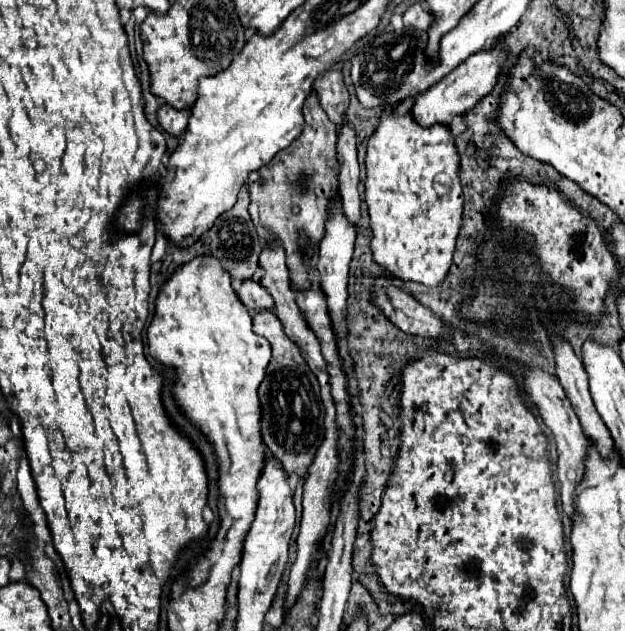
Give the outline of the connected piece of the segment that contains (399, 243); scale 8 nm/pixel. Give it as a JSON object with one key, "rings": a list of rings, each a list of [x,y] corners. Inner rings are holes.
{"rings":[[[385,107],[375,133],[367,145],[367,181],[365,181],[365,203],[371,215],[371,251],[373,259],[383,265],[393,277],[403,281],[419,281],[427,287],[435,287],[447,275],[455,241],[463,219],[463,195],[459,183],[459,151],[453,133],[447,125],[421,127],[415,123],[413,113],[395,113],[395,107]]]}

